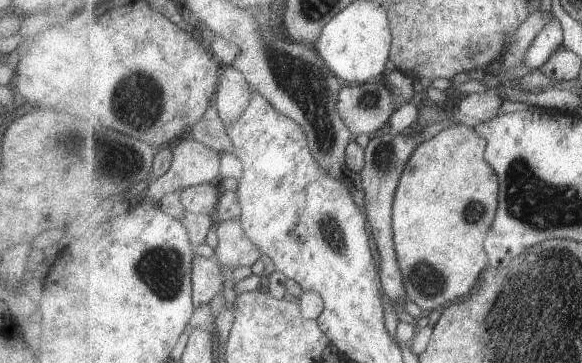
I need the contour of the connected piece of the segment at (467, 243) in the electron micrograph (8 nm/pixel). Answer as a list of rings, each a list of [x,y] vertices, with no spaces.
[[[454,120],[447,129],[416,147],[406,164],[400,164],[403,173],[391,204],[393,247],[397,249],[407,299],[427,313],[470,296],[488,267],[489,257],[485,241],[497,217],[500,181],[496,169],[485,161],[486,147],[487,140],[481,137],[475,128],[457,124]]]

